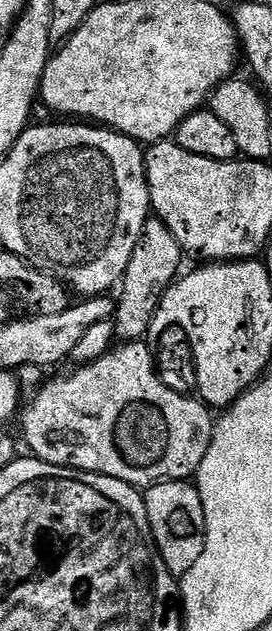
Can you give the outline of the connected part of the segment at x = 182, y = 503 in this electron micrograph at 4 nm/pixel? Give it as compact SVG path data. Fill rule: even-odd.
M163 480L146 489L145 499L155 545L167 569L181 578L197 563L197 558L201 558L201 550L205 550L205 506L199 489L186 480Z

